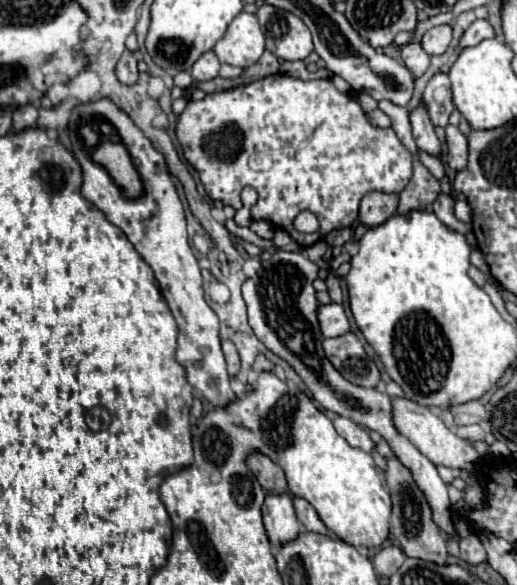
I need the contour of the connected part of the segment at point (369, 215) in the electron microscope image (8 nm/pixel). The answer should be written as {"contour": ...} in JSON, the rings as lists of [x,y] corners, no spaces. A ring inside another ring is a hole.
{"contour":[[[372,190],[360,202],[360,222],[366,226],[378,226],[396,214],[398,194],[386,194]]]}

